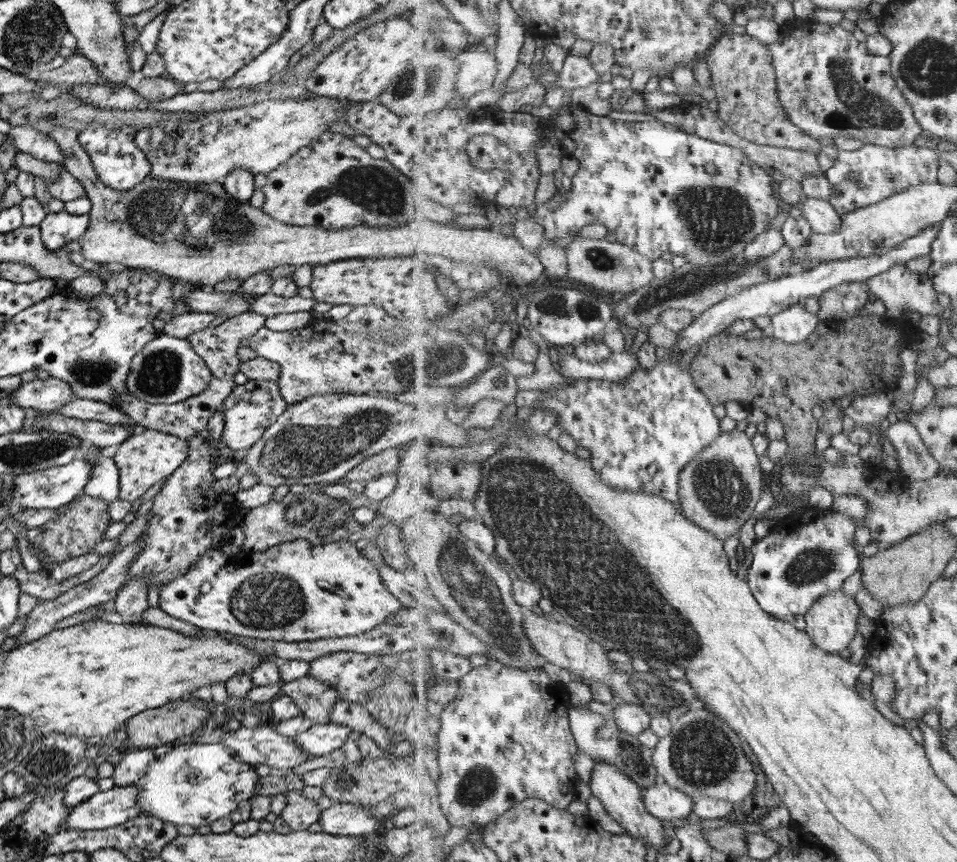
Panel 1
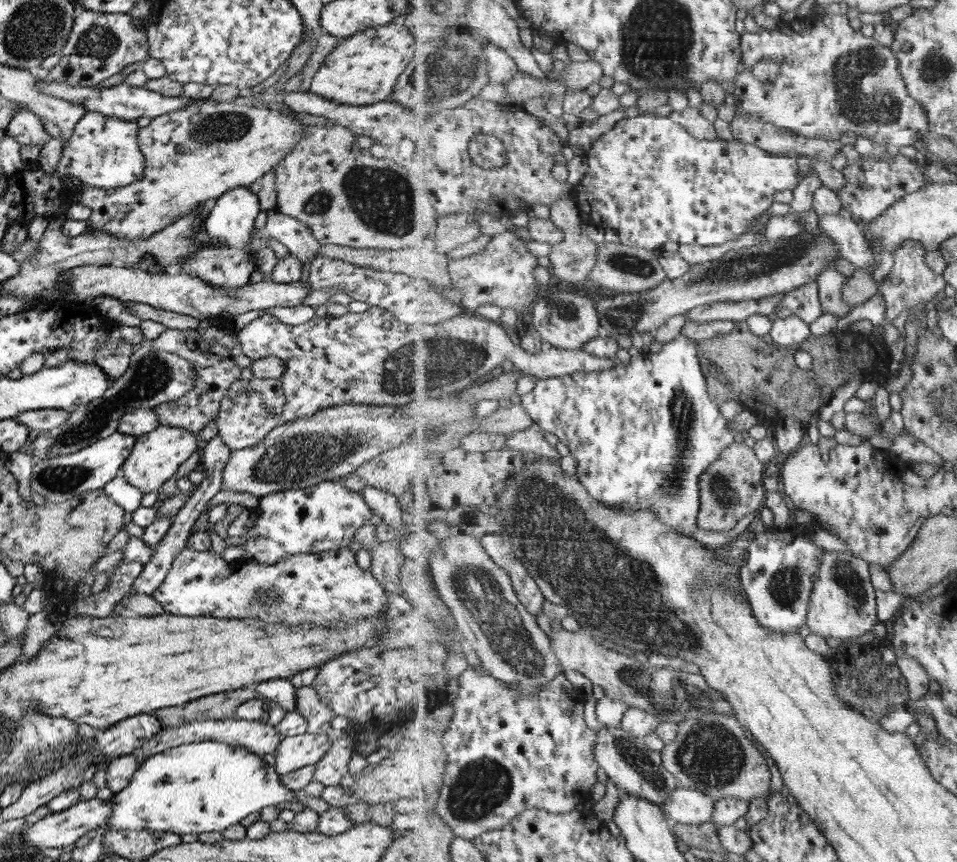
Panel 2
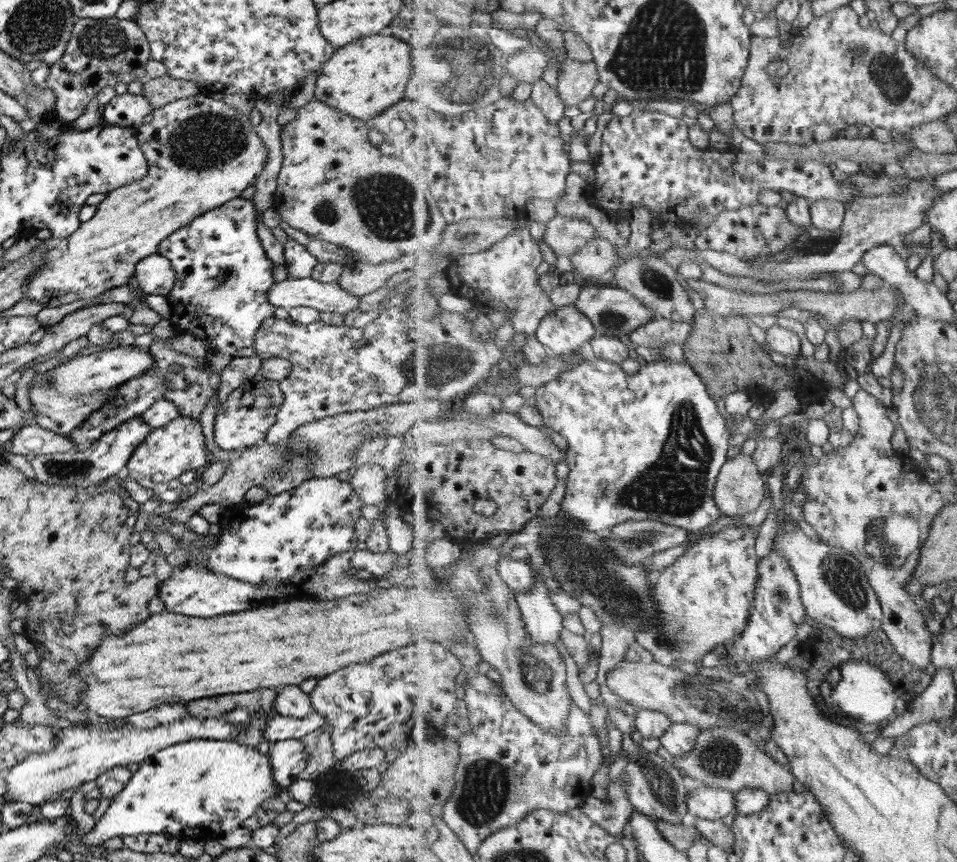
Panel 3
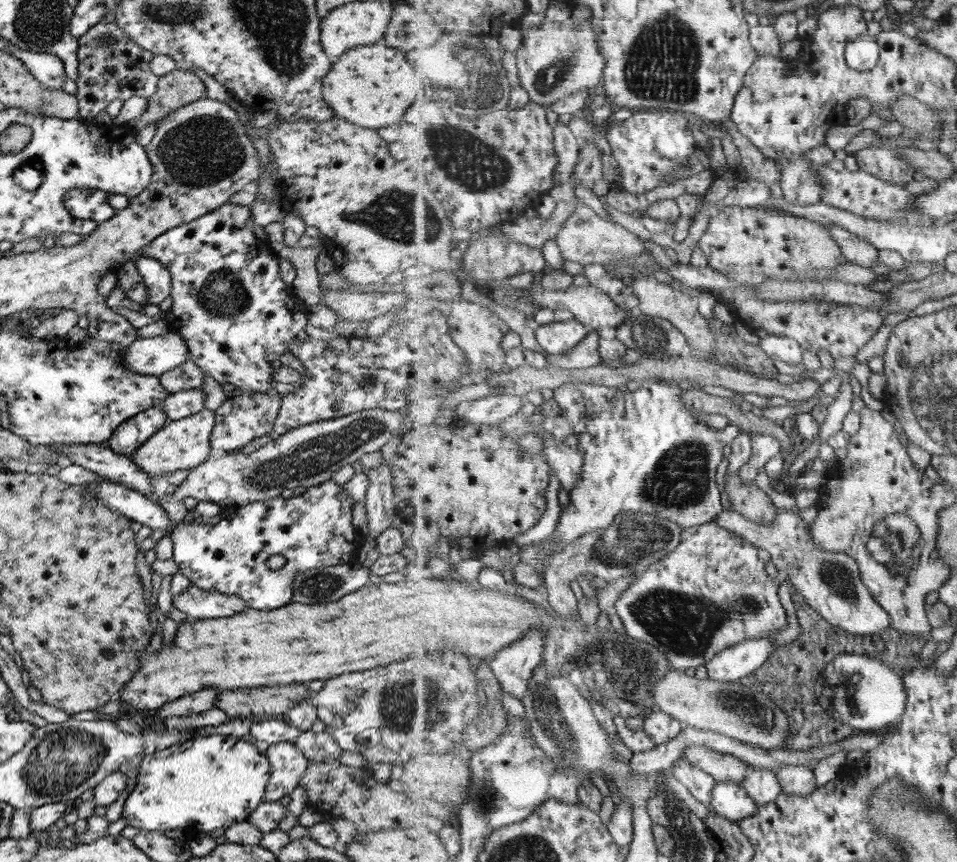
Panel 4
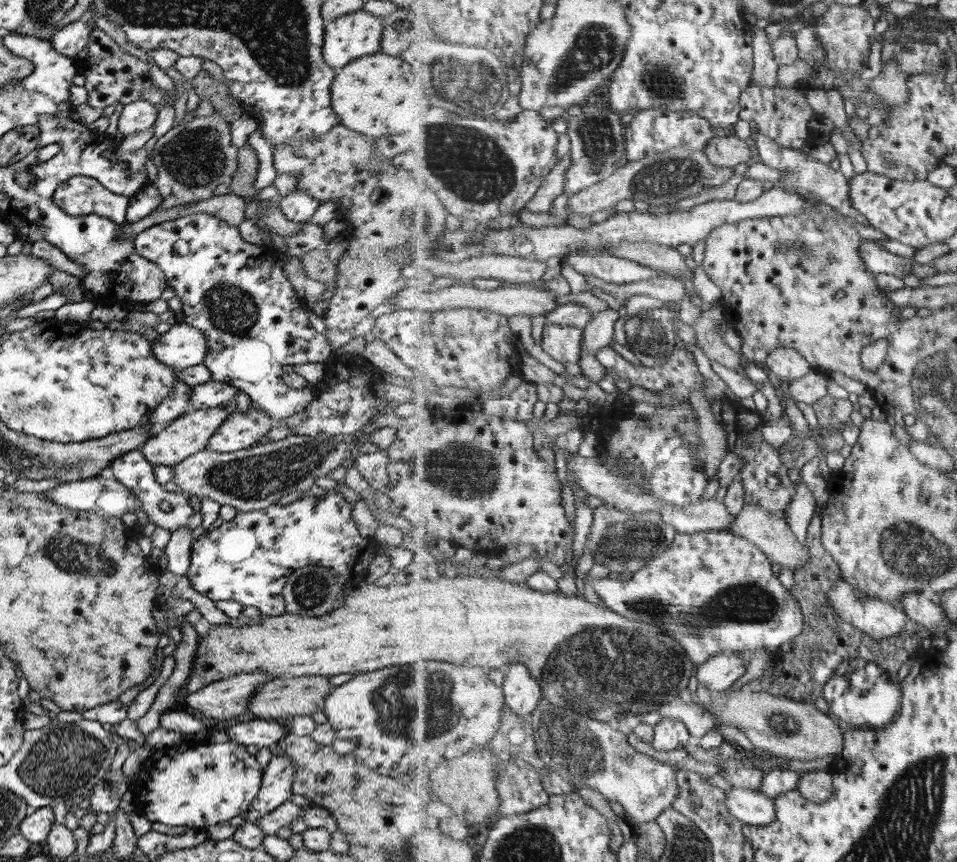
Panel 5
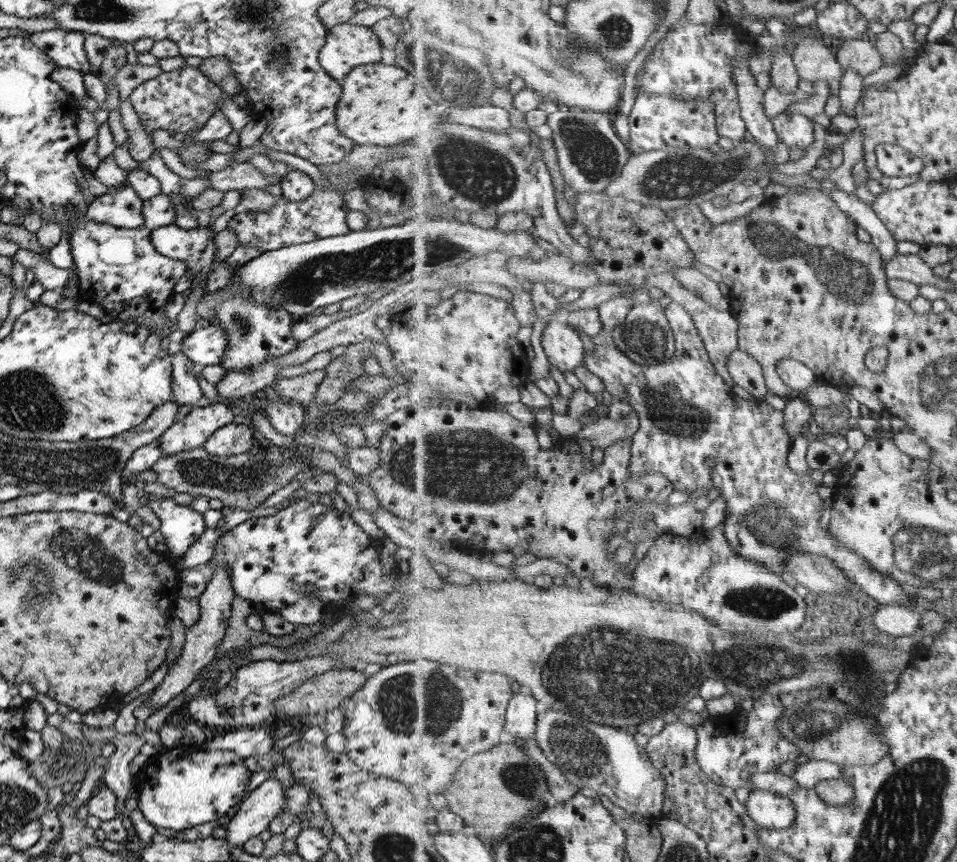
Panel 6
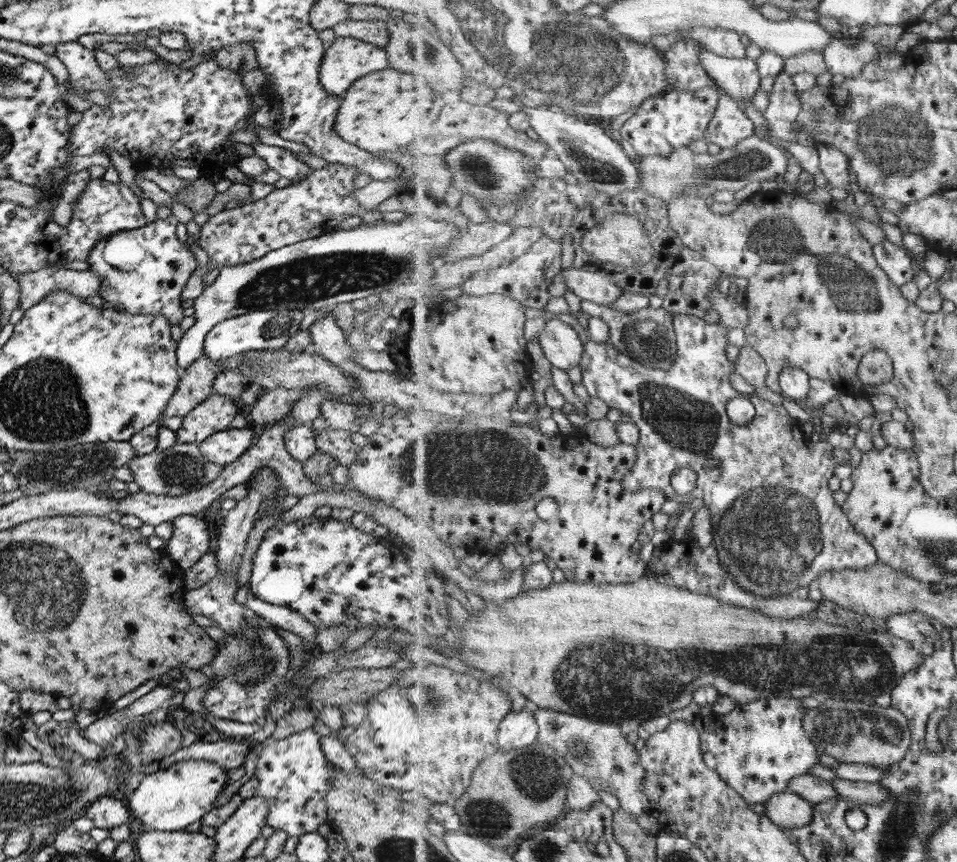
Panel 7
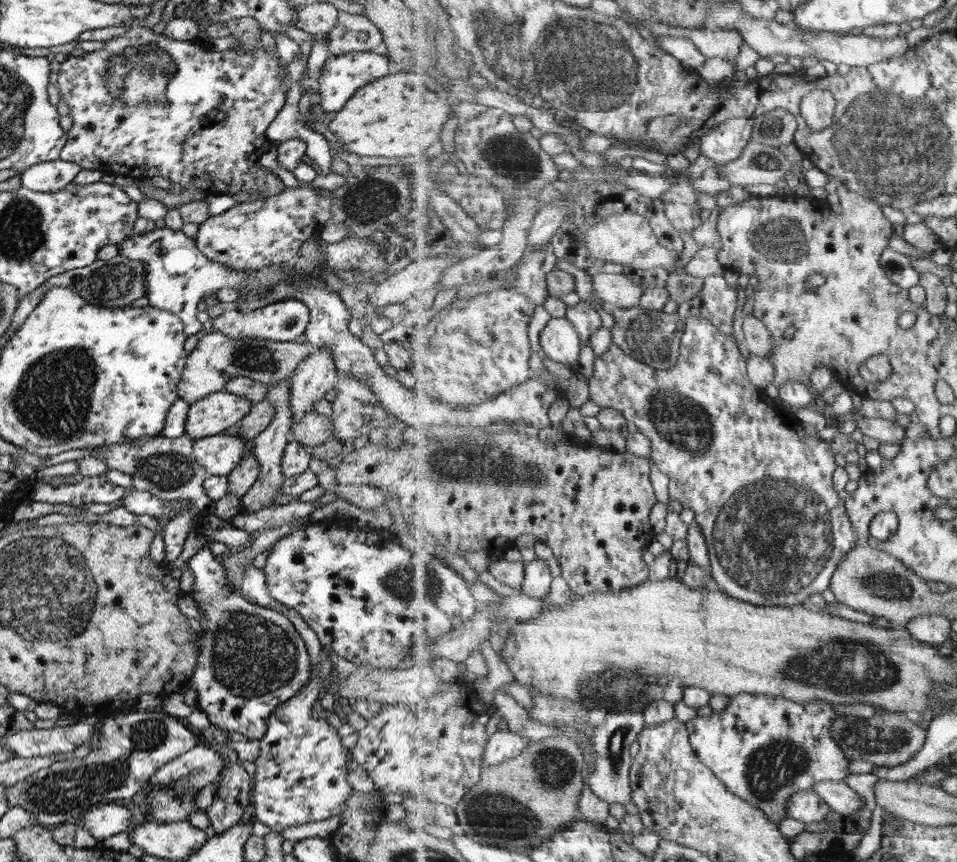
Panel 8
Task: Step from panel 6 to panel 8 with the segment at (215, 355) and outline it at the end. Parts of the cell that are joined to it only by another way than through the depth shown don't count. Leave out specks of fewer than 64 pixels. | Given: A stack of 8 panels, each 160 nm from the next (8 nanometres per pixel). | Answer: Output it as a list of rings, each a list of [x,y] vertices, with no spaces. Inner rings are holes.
[[[289,298],[272,302],[252,311],[225,311],[213,319],[213,328],[223,333],[230,340],[259,338],[261,340],[278,340],[279,342],[294,341],[304,334],[309,318],[308,308],[299,299]]]

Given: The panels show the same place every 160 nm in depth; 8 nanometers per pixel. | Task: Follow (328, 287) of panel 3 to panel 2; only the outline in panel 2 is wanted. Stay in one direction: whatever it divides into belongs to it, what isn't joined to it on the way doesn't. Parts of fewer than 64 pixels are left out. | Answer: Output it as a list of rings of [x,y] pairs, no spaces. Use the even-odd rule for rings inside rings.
[[[119,264],[73,266],[60,272],[64,280],[73,284],[73,300],[89,303],[96,296],[112,296],[125,302],[139,302],[151,308],[159,308],[177,314],[198,318],[198,320],[232,320],[235,316],[249,310],[270,309],[273,307],[292,307],[302,304],[305,295],[315,293],[309,286],[305,289],[299,282],[277,284],[271,280],[262,280],[253,284],[235,288],[212,287],[199,277],[181,274],[177,271],[165,273],[148,273],[136,268]]]

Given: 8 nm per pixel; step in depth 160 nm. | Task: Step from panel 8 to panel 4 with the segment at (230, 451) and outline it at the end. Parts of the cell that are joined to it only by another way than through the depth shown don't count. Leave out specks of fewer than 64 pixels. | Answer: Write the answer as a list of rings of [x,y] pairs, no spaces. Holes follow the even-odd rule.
[[[235,387],[214,410],[215,424],[209,438],[210,448],[214,453],[226,454],[238,451],[251,440],[267,435],[280,409],[280,399],[277,393],[252,393]]]

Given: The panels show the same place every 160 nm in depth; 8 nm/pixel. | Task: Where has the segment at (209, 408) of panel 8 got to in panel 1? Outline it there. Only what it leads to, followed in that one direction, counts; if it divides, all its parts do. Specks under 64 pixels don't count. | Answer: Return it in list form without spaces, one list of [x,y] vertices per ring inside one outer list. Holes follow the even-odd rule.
[[[141,429],[112,449],[109,455],[119,471],[119,503],[122,501],[137,503],[148,488],[157,484],[161,478],[171,475],[175,468],[179,468],[187,460],[187,443],[167,433]]]

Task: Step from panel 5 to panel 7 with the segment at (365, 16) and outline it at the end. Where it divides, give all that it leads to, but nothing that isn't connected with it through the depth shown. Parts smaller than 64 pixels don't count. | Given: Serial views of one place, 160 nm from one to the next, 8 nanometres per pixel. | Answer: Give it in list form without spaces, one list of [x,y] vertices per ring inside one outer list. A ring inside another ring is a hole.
[[[335,37],[327,50],[322,53],[318,80],[327,95],[331,94],[331,96],[339,98],[361,76],[367,76],[371,74],[370,72],[380,71],[385,68],[387,68],[387,59],[384,48],[356,38]]]

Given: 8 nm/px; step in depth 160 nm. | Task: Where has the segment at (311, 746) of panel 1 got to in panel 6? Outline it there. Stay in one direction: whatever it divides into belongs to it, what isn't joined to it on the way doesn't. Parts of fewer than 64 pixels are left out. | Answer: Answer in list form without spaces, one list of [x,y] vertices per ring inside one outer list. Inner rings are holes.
[[[274,776],[256,786],[231,812],[225,839],[231,846],[257,837],[282,810],[284,788]]]

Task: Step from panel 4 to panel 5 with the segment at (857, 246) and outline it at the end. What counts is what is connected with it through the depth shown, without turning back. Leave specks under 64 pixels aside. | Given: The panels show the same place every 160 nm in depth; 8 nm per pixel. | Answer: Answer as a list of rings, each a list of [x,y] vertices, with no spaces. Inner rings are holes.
[[[863,240],[860,252],[871,272],[894,274],[901,278],[910,272],[911,259],[897,256],[875,241]]]

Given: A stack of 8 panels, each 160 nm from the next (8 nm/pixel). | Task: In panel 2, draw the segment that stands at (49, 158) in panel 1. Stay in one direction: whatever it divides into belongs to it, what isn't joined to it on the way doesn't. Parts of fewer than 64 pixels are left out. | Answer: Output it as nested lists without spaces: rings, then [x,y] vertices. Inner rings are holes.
[[[29,110],[15,113],[8,122],[5,132],[21,146],[44,145],[50,136],[44,131],[40,120]]]

